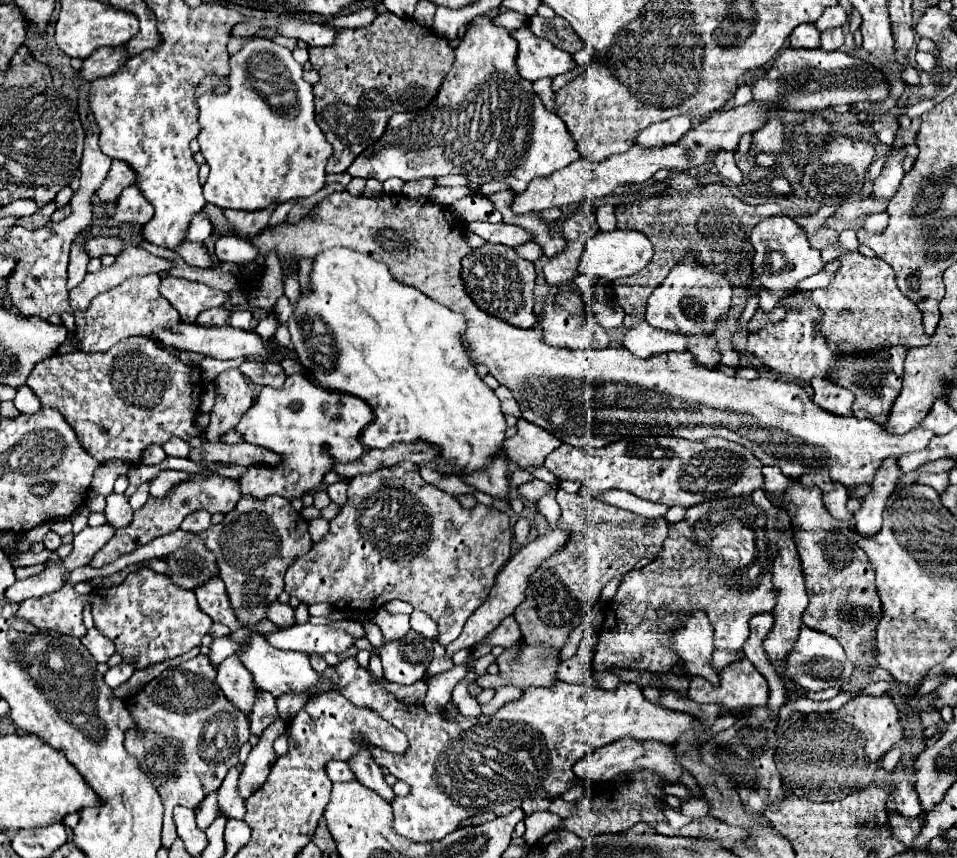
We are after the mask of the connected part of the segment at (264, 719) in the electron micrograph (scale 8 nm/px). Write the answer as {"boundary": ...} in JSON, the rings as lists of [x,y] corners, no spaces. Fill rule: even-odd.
{"boundary":[[[257,690],[255,704],[253,704],[253,710],[251,710],[251,732],[261,736],[261,732],[269,724],[273,724],[277,718],[279,718],[279,712],[277,712],[275,698],[269,692]]]}

